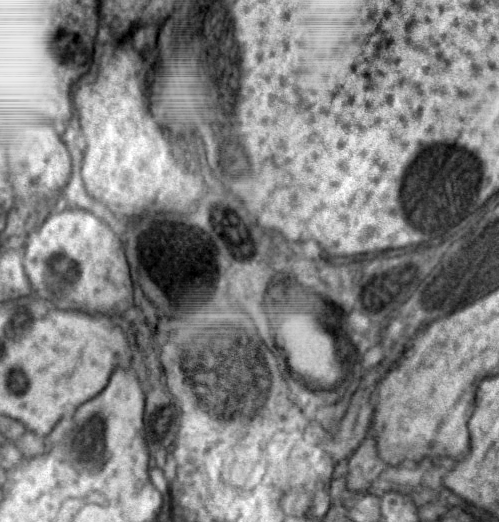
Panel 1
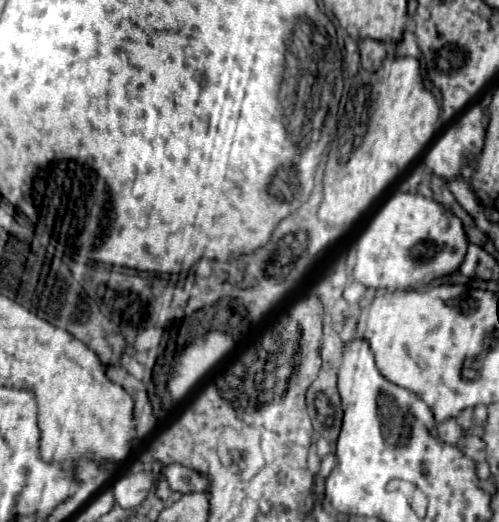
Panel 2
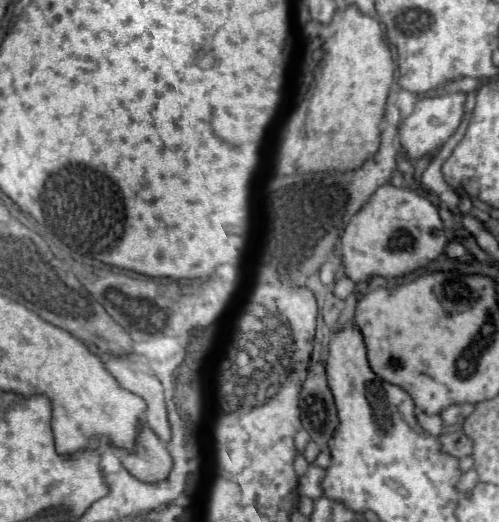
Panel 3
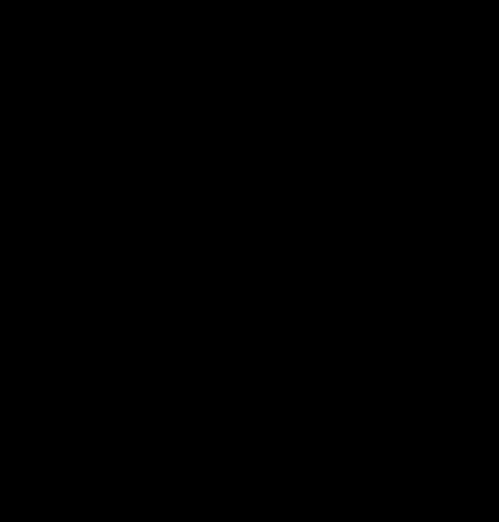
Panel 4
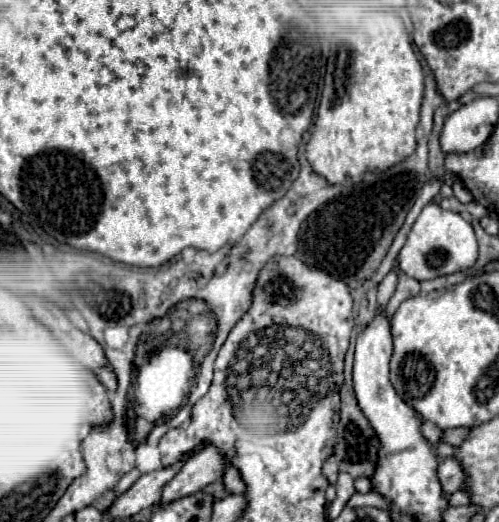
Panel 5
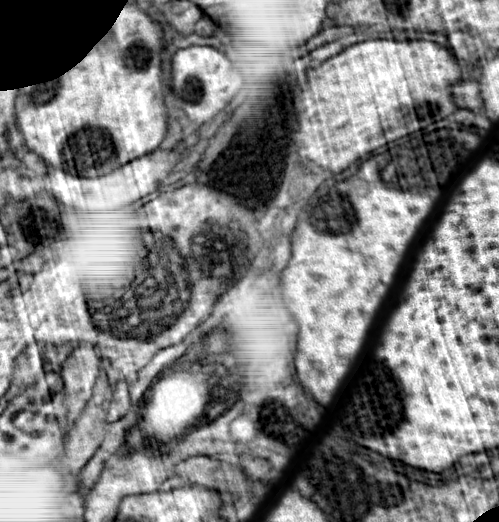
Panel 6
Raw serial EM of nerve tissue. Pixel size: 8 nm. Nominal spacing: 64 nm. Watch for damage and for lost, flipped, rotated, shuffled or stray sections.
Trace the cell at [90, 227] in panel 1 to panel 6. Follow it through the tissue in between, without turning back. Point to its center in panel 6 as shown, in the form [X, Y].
[203, 78]

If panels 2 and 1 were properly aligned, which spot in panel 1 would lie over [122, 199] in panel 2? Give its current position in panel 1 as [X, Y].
[391, 183]

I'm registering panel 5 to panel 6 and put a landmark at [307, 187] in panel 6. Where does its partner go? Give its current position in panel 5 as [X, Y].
[304, 184]

